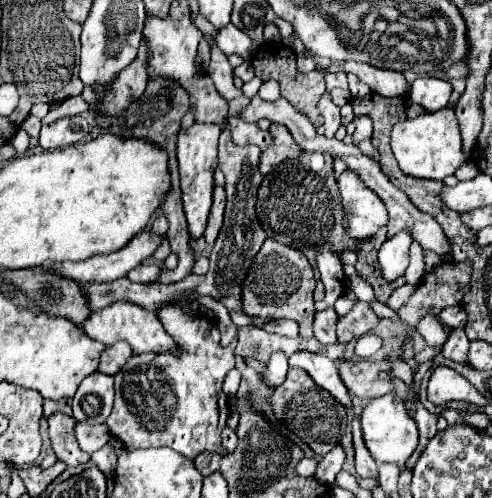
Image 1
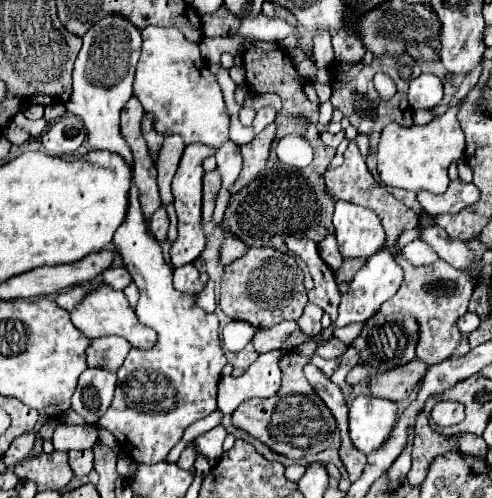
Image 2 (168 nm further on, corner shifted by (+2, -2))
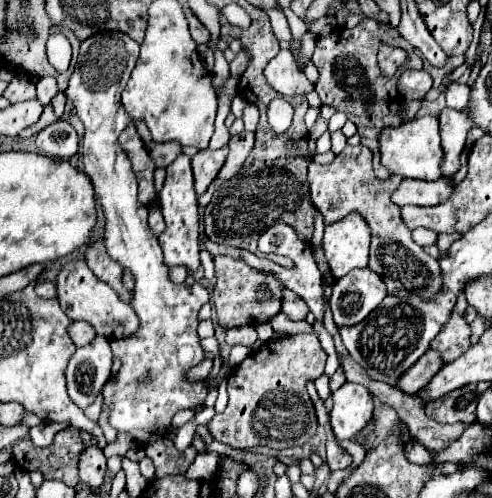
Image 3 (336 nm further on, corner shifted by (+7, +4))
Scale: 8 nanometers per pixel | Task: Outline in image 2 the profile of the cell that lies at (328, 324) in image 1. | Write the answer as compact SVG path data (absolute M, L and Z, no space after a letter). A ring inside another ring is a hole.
M306 304L304 314L296 320L296 324L300 326L300 330L308 336L318 336L320 334L320 320L322 320L322 308L318 308L316 304Z

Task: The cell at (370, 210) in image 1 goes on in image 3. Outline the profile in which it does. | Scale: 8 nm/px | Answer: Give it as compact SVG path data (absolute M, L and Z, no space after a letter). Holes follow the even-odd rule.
M347 214L341 222L325 226L323 250L335 278L369 262L369 224L359 214Z

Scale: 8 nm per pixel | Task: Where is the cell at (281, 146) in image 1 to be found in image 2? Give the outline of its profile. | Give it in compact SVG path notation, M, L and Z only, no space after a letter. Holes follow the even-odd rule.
M270 124L260 134L256 134L252 142L240 146L240 152L242 152L242 158L244 158L244 166L242 166L242 172L236 178L236 182L230 186L232 194L238 192L240 188L248 186L250 180L254 180L260 174L260 170L264 168L264 164L268 160L268 152L270 152L270 144L274 140L274 132L276 132L276 126Z

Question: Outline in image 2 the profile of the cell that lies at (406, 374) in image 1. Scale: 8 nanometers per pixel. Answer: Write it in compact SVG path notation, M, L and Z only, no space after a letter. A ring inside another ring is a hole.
M410 428L410 440L408 440L408 446L404 448L404 452L396 458L396 462L388 468L388 478L400 478L400 476L404 476L408 470L410 470L410 452L412 452L412 434L414 434L414 430Z

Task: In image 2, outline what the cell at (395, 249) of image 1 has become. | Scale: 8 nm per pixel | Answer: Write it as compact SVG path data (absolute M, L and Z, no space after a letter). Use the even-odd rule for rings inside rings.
M384 248L382 252L378 252L370 260L366 260L366 264L348 282L348 290L346 290L346 294L342 294L342 300L340 300L340 312L338 312L336 326L366 322L380 310L380 306L386 300L390 300L396 294L400 284L402 284L402 268L396 264L394 256L390 256L390 252L386 252L386 248Z

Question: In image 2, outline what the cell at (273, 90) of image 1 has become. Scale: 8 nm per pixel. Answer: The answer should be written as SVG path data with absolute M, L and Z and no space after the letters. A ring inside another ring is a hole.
M266 106L266 108L260 108L258 112L256 112L256 118L254 118L254 124L252 124L252 128L254 128L254 132L260 132L260 130L264 130L268 124L272 124L274 122L274 116L276 116L276 110L272 108L272 106Z

